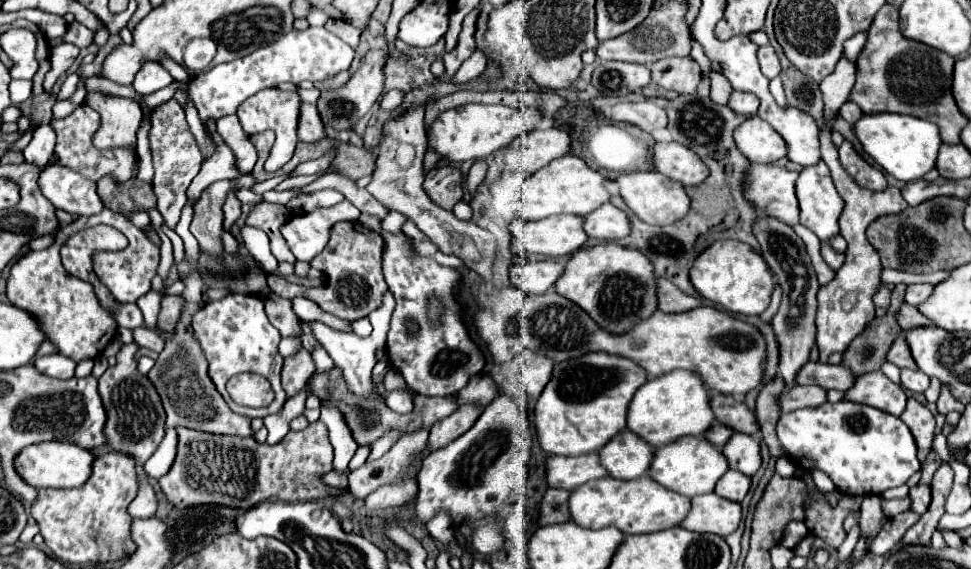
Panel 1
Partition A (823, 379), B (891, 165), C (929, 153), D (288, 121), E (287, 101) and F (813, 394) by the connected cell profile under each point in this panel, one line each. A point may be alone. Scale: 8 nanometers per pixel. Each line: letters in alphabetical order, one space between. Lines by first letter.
A
B C
D E
F

